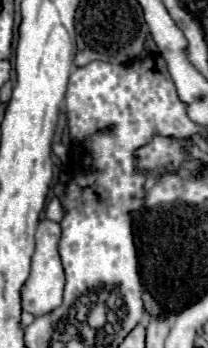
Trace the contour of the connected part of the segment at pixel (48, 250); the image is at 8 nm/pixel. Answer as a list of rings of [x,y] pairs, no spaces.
[[[51,220],[39,222],[39,226],[37,226],[37,248],[35,248],[33,262],[31,262],[31,276],[21,290],[23,310],[31,312],[33,316],[43,316],[47,312],[53,312],[57,306],[61,306],[65,272],[63,272],[63,266],[61,266],[59,250],[57,250],[59,236],[61,236],[61,226],[57,222],[51,222]]]

